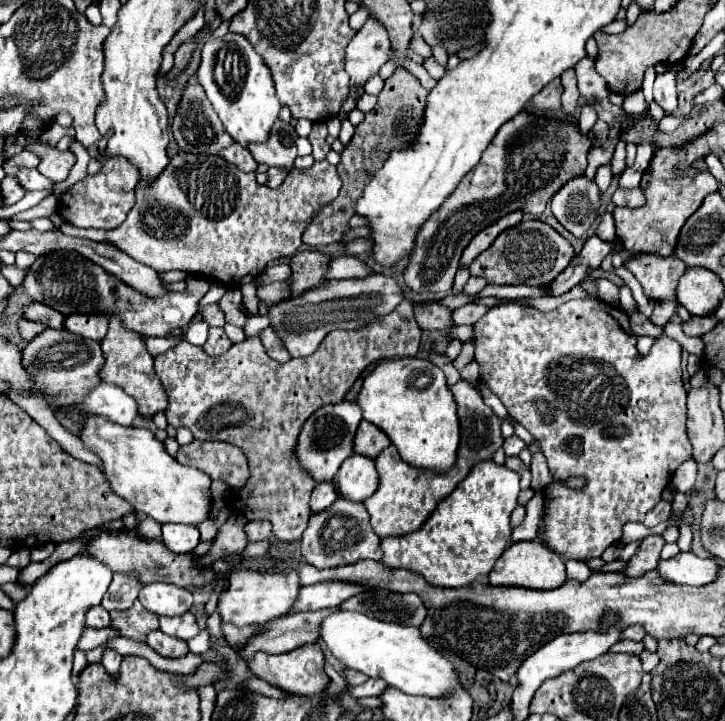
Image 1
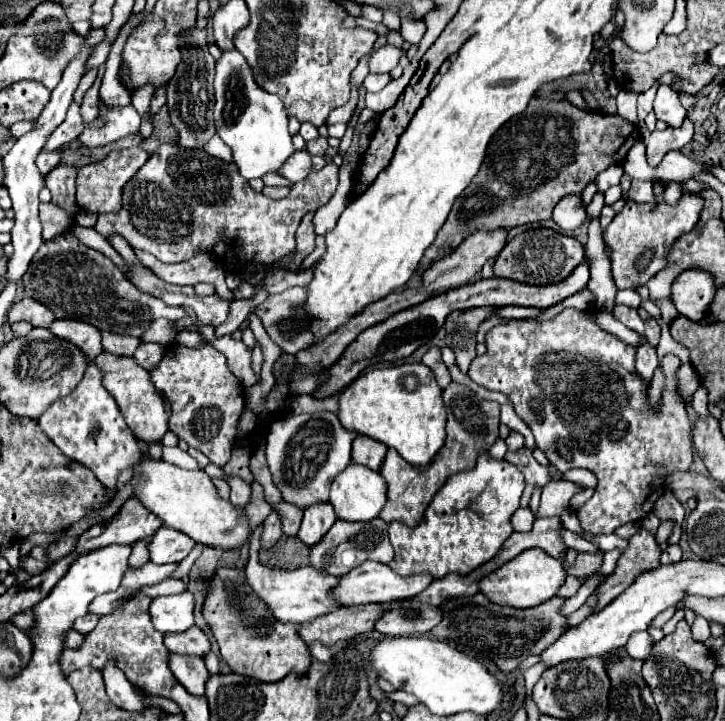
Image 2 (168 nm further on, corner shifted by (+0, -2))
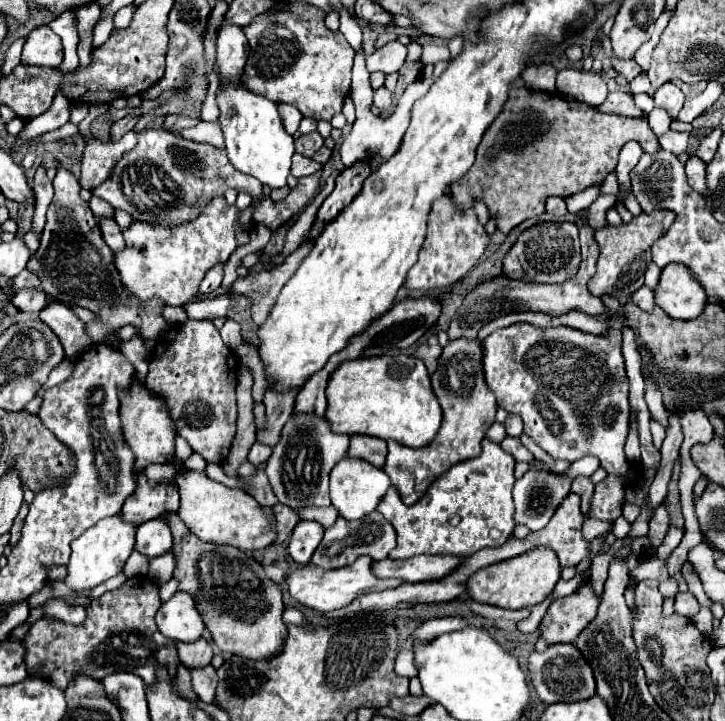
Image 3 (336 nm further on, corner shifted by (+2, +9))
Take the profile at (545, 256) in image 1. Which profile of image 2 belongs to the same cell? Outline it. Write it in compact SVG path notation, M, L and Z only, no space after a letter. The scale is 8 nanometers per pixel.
M546 227L528 229L504 245L494 261L494 275L530 285L550 285L566 279L578 263L584 261L584 247L578 239L556 233Z

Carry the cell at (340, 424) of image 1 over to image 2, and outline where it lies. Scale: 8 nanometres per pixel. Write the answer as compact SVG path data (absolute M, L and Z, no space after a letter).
M330 411L310 415L284 415L274 421L266 437L266 457L274 483L282 491L282 497L302 509L312 503L328 501L330 483L350 463L354 437L356 433L348 431L340 423L338 415Z

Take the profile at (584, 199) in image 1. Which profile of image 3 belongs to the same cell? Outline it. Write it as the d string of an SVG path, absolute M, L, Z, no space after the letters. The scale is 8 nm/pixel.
M548 196L546 198L546 212L548 214L558 214L558 216L564 216L568 210L566 210L566 202L564 198L558 198L558 196Z

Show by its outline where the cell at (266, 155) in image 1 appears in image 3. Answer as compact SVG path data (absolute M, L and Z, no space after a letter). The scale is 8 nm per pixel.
M294 154L292 156L292 176L296 178L302 178L302 176L310 176L314 172L318 172L322 168L322 164L318 164L316 160L312 158L304 158L300 154Z

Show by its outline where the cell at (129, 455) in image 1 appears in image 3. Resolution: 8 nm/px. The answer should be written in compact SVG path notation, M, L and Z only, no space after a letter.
M184 470L176 480L180 490L178 516L200 540L214 542L214 544L228 544L228 546L236 546L240 550L252 550L252 552L274 544L276 528L272 528L274 526L272 508L260 506L244 490L228 488L220 482L214 482L202 472Z

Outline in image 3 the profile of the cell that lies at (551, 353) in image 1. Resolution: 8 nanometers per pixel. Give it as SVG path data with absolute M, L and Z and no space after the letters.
M512 324L508 328L494 330L484 342L484 374L490 390L496 394L496 404L508 412L520 414L524 420L524 434L528 434L540 448L552 454L556 460L574 462L582 456L594 454L600 458L608 478L596 484L590 516L600 520L616 520L622 514L624 478L630 464L624 456L624 442L628 436L628 378L624 370L624 358L620 352L620 332L608 332L606 336L586 334L574 328L536 328L532 324Z

